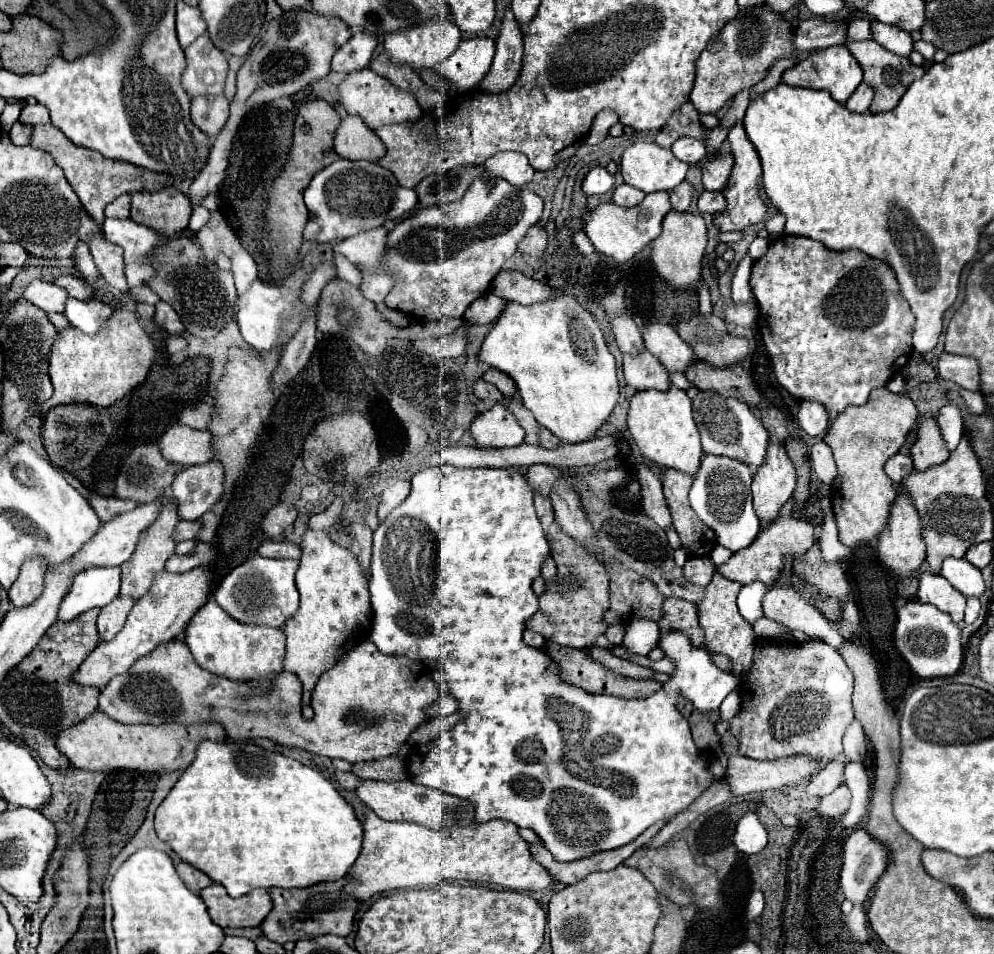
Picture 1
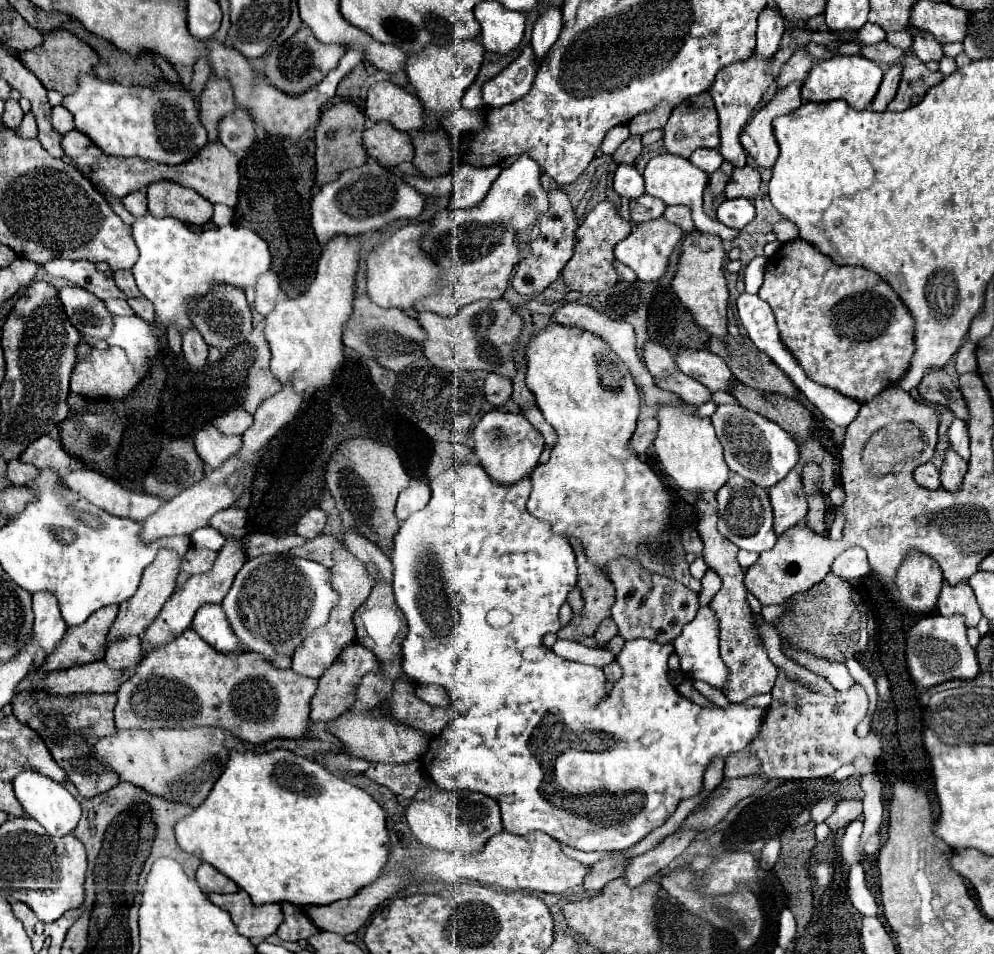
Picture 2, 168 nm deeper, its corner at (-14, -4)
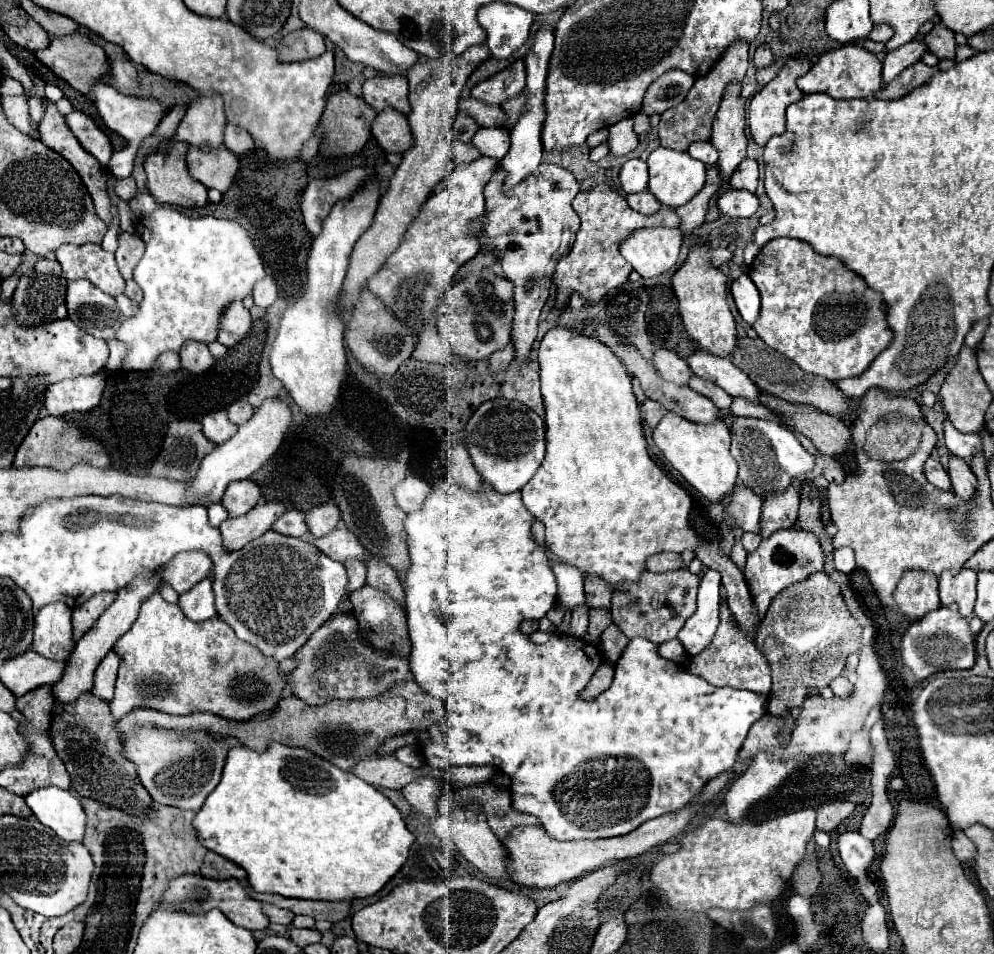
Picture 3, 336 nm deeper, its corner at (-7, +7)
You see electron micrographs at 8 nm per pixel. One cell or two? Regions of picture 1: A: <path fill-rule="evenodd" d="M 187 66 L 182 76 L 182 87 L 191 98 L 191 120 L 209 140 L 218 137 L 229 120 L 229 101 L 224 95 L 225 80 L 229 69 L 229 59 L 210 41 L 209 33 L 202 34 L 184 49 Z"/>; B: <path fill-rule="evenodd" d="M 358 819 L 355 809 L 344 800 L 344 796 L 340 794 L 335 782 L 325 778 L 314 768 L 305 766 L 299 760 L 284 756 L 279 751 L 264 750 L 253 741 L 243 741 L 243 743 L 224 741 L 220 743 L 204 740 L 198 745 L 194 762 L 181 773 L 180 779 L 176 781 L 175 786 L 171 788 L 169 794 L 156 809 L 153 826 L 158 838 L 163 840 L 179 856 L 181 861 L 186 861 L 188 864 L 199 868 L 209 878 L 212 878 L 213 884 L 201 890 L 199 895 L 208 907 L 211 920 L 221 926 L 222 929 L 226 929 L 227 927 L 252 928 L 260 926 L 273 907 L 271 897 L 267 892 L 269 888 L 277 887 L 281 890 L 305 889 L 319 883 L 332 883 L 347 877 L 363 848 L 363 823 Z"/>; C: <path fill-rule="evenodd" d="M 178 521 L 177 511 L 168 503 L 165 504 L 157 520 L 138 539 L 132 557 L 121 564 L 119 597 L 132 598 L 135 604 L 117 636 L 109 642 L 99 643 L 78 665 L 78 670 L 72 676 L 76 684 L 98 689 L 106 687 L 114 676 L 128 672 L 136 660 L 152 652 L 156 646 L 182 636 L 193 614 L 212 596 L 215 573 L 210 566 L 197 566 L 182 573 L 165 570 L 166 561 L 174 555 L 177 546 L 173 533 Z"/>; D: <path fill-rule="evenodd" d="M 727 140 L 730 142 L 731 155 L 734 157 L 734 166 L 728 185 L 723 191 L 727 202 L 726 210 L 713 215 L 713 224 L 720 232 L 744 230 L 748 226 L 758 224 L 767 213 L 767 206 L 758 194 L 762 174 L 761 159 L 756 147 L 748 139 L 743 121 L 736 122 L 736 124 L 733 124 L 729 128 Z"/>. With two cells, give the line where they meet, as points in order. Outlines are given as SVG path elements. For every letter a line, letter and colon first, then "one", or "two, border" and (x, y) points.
A: two, border (223, 95), (197, 95), (191, 98)
B: two, border (213, 883), (219, 883), (233, 897), (239, 897), (257, 887), (266, 889)
C: two, border (164, 570), (162, 569), (153, 578), (150, 588), (142, 597), (135, 601)
D: one

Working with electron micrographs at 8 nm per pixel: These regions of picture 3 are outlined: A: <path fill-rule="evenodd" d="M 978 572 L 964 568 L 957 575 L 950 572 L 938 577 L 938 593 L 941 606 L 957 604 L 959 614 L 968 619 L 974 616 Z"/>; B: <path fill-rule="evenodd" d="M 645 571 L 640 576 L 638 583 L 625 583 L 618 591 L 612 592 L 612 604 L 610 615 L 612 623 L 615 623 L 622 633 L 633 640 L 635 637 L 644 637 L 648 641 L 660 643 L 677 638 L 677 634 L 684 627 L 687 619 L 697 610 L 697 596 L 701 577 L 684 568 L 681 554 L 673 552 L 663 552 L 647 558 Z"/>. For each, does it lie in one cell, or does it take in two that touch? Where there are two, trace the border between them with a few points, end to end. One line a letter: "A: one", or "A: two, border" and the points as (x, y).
A: one
B: two, border (683, 568), (667, 572), (648, 571)

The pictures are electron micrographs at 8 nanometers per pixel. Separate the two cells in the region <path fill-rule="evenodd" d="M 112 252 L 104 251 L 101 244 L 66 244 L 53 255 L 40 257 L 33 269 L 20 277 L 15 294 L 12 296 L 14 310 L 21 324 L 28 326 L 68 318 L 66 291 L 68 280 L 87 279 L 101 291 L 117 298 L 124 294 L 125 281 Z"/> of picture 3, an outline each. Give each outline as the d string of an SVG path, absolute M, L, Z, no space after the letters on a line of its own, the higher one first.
M101 244L62 245L53 254L68 280L87 279L101 291L117 298L124 294L125 281L112 252L104 251Z
M56 256L40 257L33 269L27 275L20 277L18 283L11 300L14 302L14 310L21 324L32 326L54 319L68 318L66 307L68 279L66 279L60 263L57 262Z

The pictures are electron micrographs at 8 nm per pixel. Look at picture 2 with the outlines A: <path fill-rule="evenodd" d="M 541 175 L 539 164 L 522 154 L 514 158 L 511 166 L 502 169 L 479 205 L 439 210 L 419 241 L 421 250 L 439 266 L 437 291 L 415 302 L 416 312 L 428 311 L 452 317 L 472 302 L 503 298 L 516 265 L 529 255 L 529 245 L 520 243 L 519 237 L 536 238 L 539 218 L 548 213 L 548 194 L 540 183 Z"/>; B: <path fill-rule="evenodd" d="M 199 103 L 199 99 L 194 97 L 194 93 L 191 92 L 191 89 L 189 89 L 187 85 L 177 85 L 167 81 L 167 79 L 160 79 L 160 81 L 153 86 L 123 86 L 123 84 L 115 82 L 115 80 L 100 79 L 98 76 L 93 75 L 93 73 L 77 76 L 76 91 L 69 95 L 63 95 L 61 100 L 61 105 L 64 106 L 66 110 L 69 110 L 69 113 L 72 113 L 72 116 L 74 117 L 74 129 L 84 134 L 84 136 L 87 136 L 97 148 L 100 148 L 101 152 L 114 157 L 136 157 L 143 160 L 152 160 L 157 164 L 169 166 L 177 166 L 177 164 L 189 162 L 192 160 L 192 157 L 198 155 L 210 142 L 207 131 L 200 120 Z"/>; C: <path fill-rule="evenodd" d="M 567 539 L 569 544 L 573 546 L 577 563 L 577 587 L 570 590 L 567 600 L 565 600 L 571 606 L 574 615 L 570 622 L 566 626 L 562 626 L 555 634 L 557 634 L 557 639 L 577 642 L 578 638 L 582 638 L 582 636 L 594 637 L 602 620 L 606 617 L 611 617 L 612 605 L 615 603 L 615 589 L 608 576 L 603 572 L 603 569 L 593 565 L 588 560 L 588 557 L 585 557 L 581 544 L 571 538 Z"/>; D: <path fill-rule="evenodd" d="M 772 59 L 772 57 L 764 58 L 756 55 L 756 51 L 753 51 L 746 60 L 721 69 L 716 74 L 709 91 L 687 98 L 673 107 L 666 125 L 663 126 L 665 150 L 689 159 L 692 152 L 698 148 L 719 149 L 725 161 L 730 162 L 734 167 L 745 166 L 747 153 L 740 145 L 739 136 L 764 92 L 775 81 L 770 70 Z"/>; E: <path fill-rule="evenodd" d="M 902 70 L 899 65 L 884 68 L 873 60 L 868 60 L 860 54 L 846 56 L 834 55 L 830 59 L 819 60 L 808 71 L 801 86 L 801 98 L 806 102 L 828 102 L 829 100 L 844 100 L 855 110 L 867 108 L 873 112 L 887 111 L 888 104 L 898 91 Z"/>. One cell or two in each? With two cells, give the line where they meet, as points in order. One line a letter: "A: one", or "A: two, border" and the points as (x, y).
A: one
B: one
C: two, border (578, 586), (582, 598), (582, 610), (574, 613)
D: two, border (709, 91), (718, 117), (719, 148)
E: two, border (884, 68), (882, 79), (868, 107)

